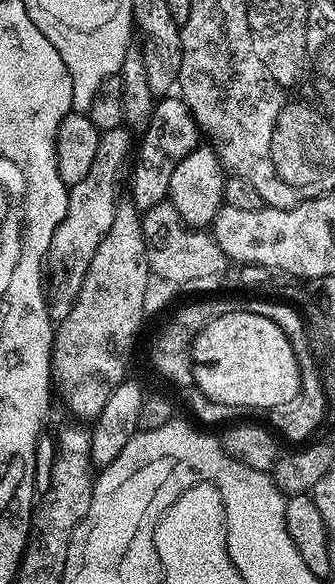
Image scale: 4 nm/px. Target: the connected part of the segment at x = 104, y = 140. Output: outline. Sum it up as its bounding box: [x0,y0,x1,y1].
[49,129,131,289]

